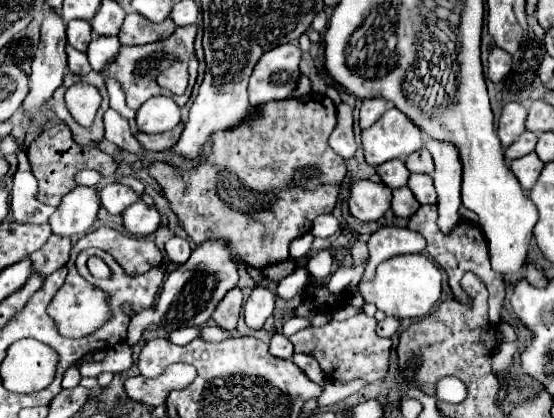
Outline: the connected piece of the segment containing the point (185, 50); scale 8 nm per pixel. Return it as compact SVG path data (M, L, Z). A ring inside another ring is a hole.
M191 24L191 26L183 26L183 28L177 28L169 38L165 40L159 40L159 42L153 42L153 44L143 44L143 46L121 46L119 50L119 56L115 58L115 62L107 68L107 76L115 78L121 82L123 86L123 92L127 94L127 106L131 110L139 110L141 104L153 96L169 96L173 98L179 106L185 106L185 102L189 100L191 96L191 88L195 84L195 78L197 78L197 56L195 56L195 48L193 48L193 40L195 40L195 34L197 34L197 26ZM175 60L185 60L189 64L189 88L183 96L175 96L171 94L169 90L163 90L161 86L157 86L155 82L155 76L157 72L165 70L171 62Z

